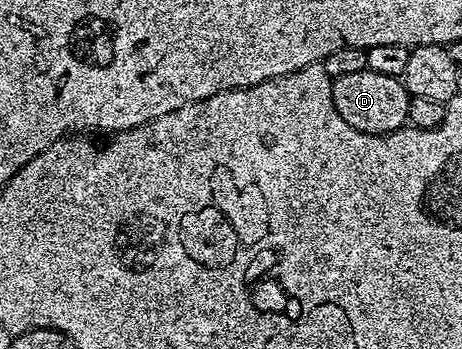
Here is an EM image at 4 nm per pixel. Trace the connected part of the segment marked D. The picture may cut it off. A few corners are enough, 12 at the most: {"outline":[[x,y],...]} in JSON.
{"outline":[[373,70],[330,81],[337,114],[365,134],[408,123],[402,79]]}

